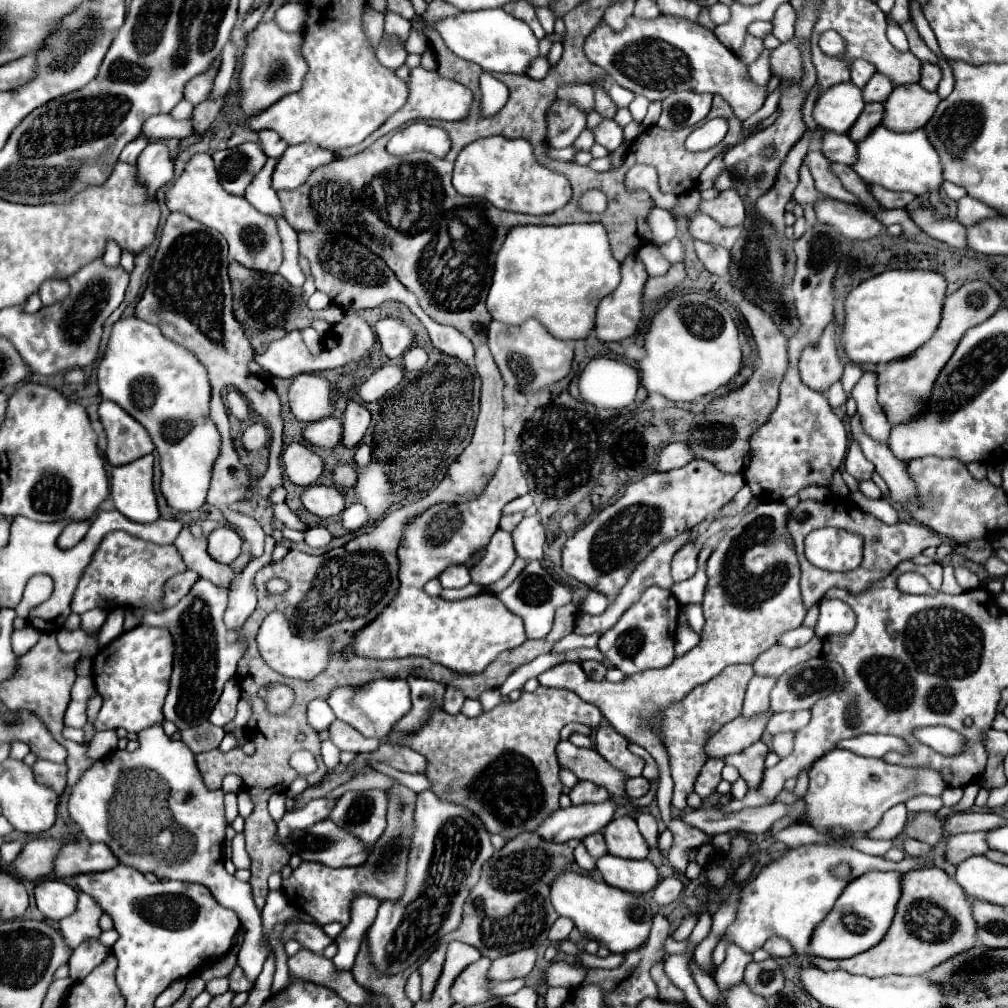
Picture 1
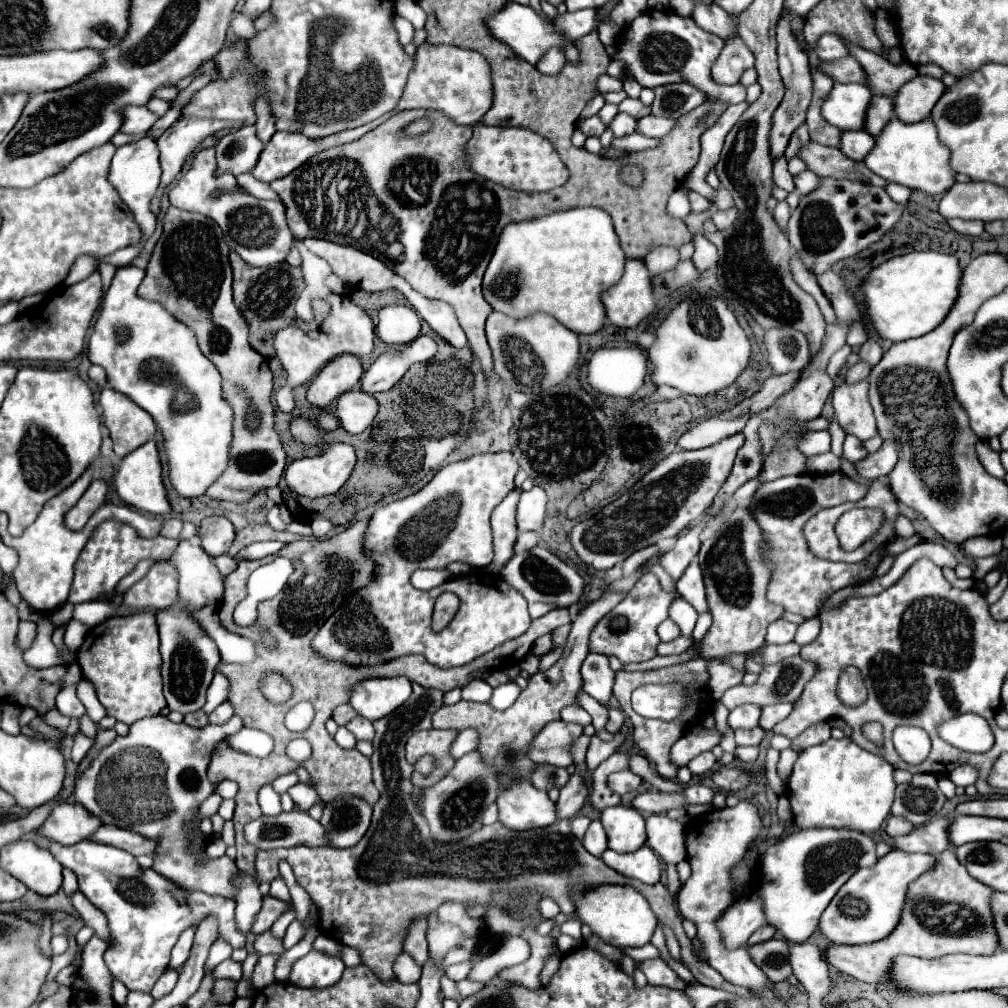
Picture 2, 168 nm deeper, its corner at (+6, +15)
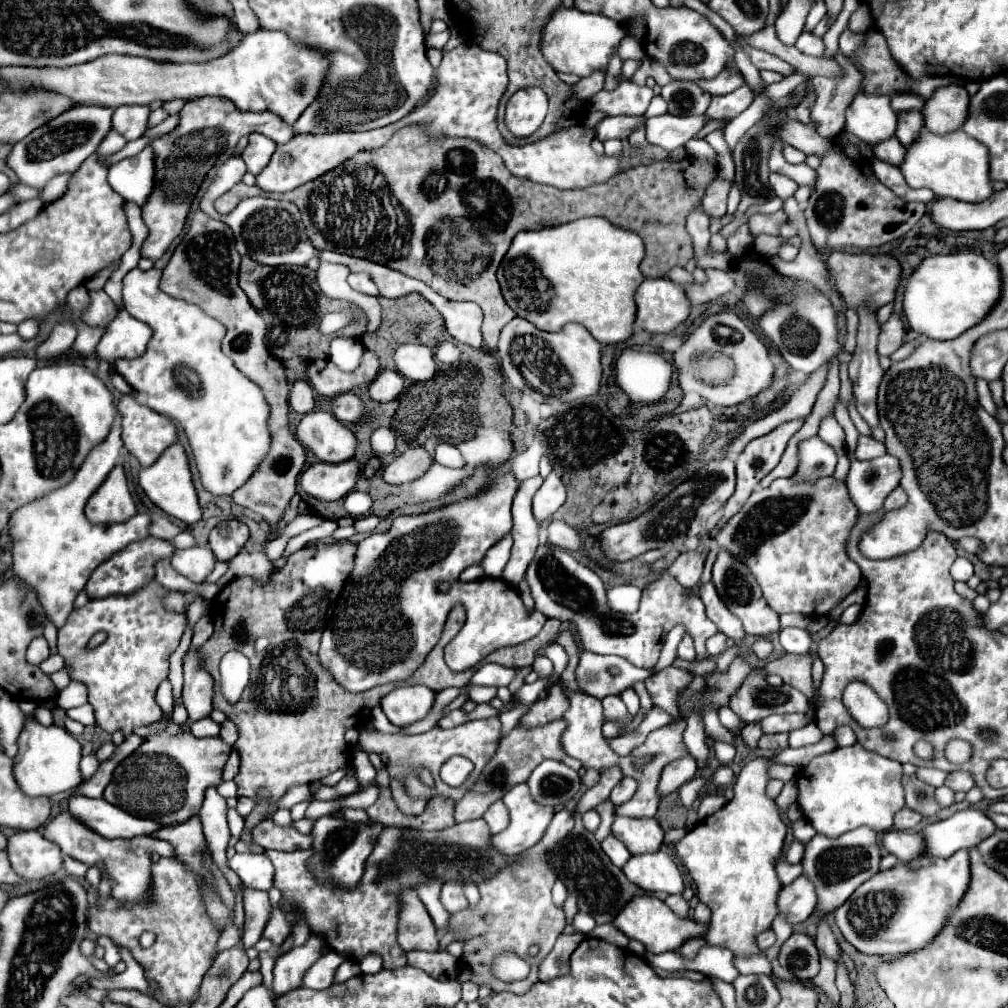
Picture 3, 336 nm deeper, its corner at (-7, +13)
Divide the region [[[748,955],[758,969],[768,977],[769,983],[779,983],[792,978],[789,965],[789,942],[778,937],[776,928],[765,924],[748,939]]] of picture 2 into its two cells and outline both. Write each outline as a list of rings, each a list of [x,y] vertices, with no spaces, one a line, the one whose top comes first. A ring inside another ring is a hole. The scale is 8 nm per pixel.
[[[766,923],[765,926],[758,928],[758,930],[752,933],[752,936],[748,939],[748,945],[753,946],[760,942],[764,942],[765,940],[771,940],[771,938],[774,938],[775,936],[778,936],[776,928]]]
[[[775,936],[771,940],[747,947],[750,959],[766,974],[769,983],[776,984],[792,978],[788,945],[788,941]]]

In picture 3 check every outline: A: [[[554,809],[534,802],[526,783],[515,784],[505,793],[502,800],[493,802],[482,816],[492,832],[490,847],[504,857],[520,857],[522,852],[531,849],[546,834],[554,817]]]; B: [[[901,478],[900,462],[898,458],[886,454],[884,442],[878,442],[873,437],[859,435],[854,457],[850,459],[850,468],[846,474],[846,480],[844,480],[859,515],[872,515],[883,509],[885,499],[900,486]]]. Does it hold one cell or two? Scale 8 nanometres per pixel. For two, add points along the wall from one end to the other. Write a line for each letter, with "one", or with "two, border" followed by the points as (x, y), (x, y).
A: two, border (501, 801), (508, 810), (509, 823), (506, 827), (492, 835)
B: two, border (885, 452), (883, 455), (871, 459), (853, 458)

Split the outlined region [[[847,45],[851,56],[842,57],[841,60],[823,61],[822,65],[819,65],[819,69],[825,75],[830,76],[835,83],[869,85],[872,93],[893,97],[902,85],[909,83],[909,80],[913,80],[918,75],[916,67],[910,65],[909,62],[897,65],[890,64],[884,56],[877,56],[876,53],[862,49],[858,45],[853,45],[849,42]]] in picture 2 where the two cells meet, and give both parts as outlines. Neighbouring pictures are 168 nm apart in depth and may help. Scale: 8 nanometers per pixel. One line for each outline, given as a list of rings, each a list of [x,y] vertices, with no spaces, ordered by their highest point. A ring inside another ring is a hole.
[[[849,42],[847,45],[850,54],[864,67],[867,85],[872,93],[893,97],[902,85],[909,83],[909,80],[918,75],[916,67],[909,62],[890,64],[884,56],[877,56],[876,53]]]
[[[854,56],[842,57],[841,60],[823,61],[819,69],[831,77],[835,83],[859,83],[867,85],[867,73]]]

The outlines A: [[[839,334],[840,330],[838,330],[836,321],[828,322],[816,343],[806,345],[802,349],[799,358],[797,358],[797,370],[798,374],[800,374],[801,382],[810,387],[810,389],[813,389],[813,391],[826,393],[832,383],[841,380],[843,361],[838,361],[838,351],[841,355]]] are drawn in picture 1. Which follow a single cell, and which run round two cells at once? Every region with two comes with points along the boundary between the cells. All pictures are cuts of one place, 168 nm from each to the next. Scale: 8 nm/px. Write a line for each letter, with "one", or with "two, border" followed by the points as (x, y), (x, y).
A: one

